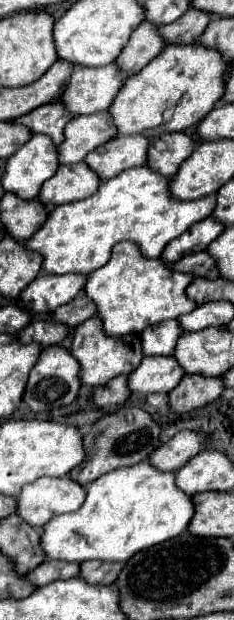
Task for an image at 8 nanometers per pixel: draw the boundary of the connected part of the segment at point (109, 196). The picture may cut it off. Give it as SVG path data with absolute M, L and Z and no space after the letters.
M147 165L127 169L101 183L95 195L51 209L45 225L27 241L27 249L41 253L43 271L55 275L91 273L103 267L113 245L125 239L139 243L145 257L159 257L169 241L185 233L193 223L207 219L217 205L215 193L195 201L179 201L171 195L169 181L169 177Z

